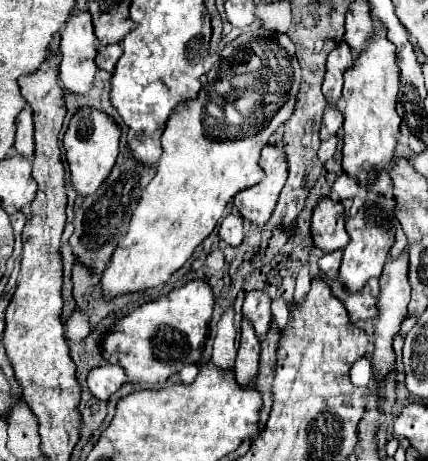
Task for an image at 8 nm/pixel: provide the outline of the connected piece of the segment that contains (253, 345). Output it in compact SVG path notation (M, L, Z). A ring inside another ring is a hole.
M242 320L242 338L240 338L236 364L234 364L234 374L236 374L236 380L240 386L246 386L256 376L258 358L260 358L260 342L258 342L250 322Z

